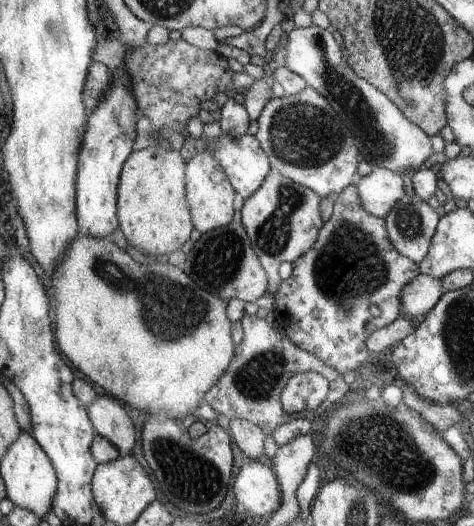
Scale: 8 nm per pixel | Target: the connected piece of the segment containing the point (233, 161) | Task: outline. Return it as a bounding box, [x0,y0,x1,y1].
[180,132,272,200]

